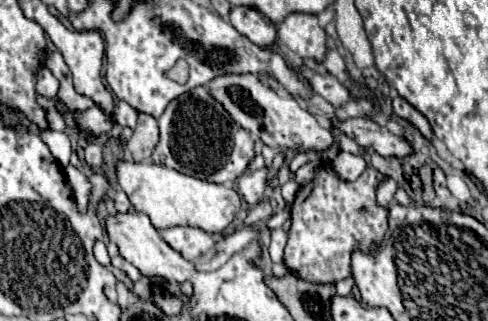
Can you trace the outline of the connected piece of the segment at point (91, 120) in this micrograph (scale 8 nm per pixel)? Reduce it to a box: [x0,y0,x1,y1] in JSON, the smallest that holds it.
[80,107,114,135]

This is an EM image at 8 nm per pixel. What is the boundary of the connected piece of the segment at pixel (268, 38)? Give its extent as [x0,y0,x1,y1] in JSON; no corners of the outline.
[230,5,276,47]

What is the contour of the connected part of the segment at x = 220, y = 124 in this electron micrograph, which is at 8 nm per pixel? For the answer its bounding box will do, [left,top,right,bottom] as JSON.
[152,87,254,183]

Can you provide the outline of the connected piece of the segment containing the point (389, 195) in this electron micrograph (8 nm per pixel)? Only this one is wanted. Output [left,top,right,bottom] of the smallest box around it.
[377,178,399,207]

